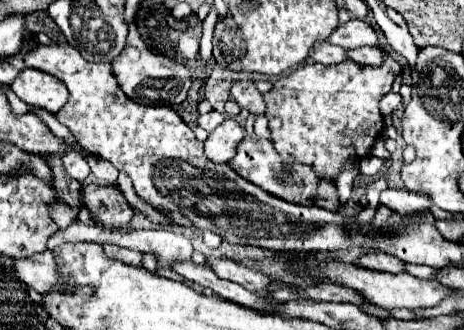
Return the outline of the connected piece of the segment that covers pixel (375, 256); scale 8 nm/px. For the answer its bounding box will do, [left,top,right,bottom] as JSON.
[357,253,403,273]

